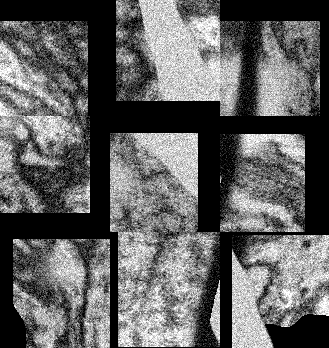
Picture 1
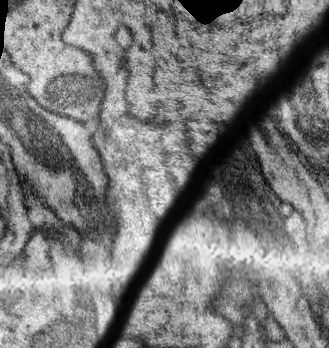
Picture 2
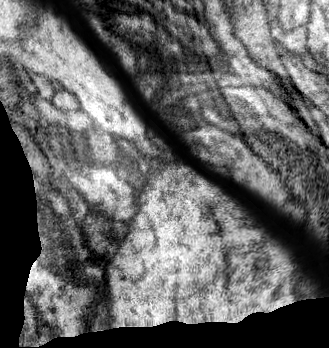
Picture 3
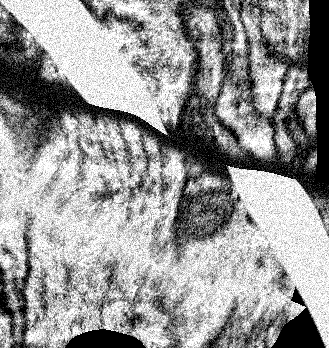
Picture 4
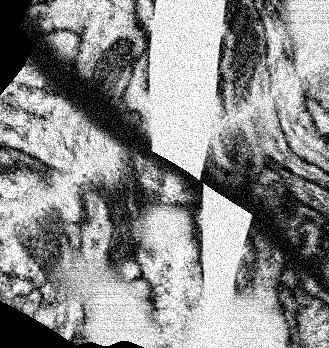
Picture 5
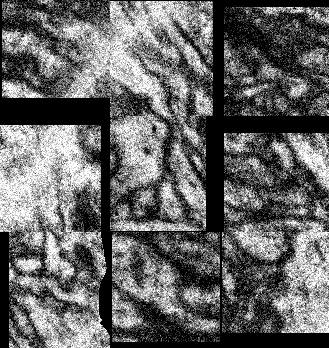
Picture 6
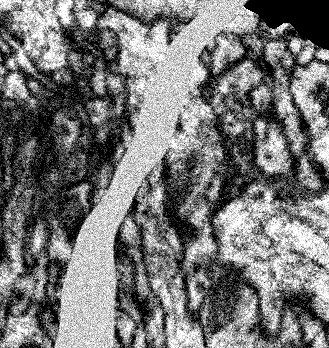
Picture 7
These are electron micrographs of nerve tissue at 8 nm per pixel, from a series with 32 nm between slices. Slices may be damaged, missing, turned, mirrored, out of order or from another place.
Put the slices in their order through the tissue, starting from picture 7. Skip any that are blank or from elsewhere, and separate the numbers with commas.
7, 6, 3, 5, 1, 4, 2

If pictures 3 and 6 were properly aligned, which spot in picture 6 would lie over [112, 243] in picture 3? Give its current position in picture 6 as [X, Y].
[259, 284]

